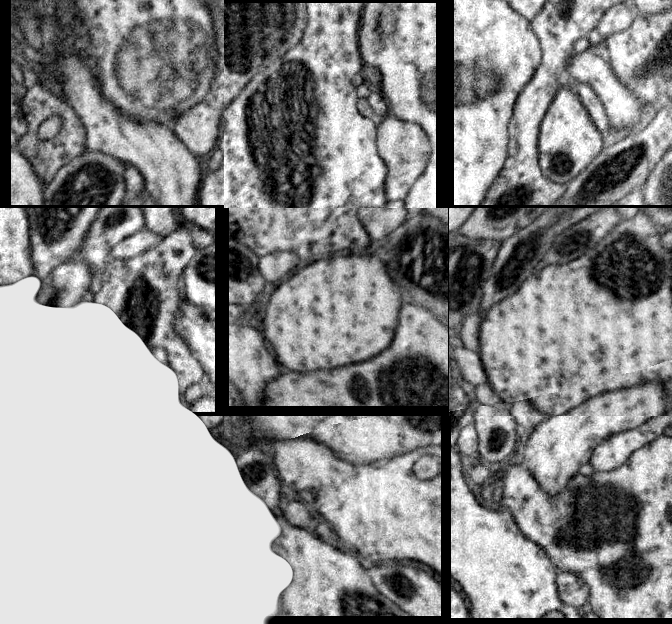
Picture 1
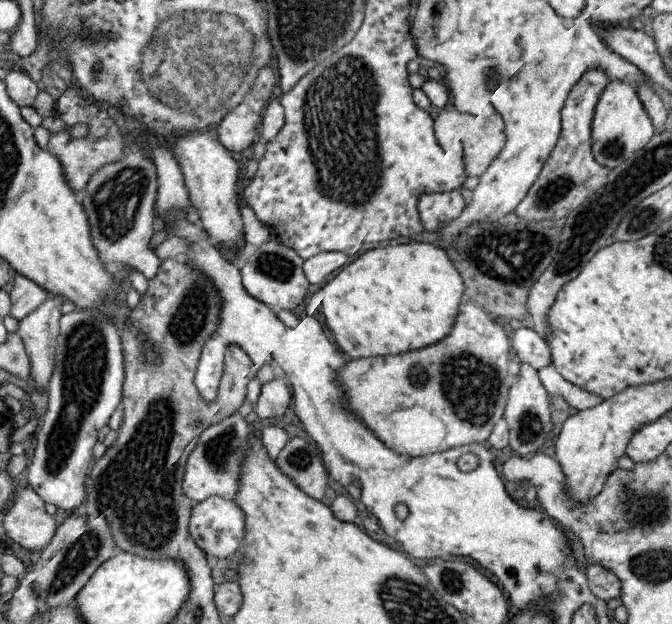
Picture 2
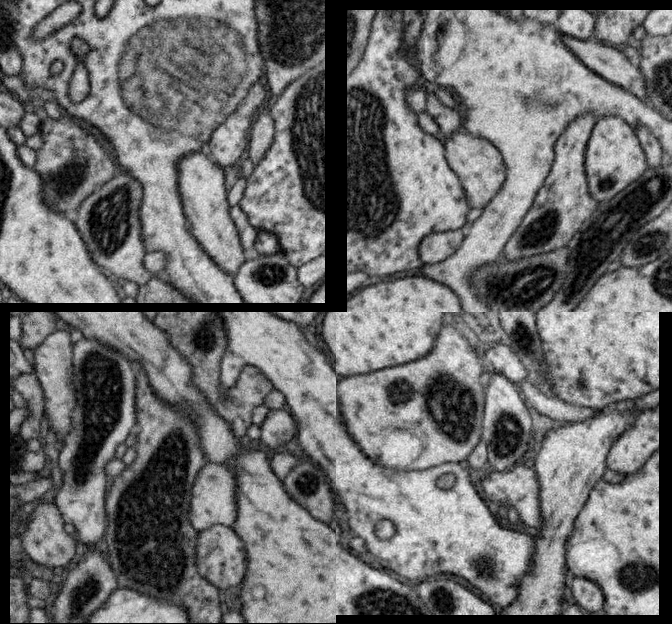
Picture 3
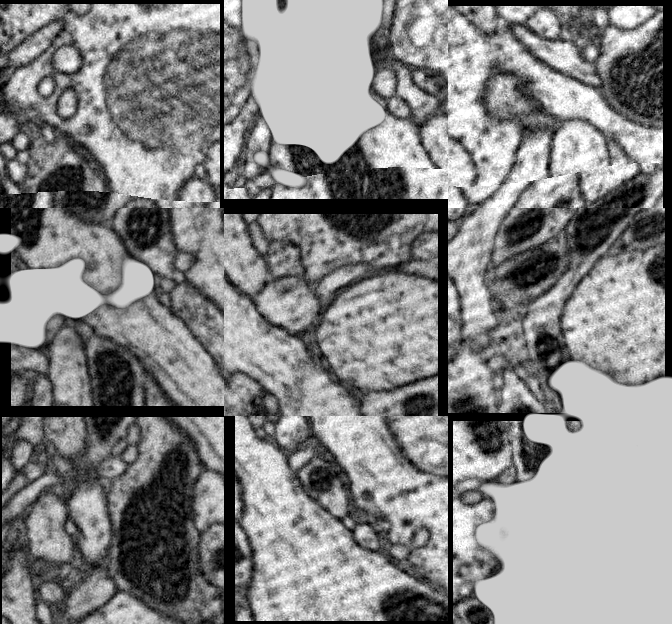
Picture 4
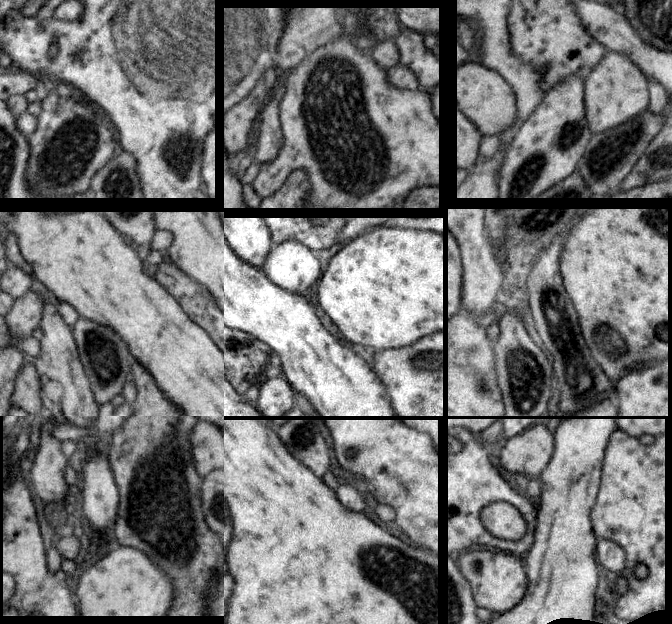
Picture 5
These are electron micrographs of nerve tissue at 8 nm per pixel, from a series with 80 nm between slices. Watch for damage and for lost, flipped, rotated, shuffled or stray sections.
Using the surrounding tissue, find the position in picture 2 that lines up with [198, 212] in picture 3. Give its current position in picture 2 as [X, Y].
[207, 202]

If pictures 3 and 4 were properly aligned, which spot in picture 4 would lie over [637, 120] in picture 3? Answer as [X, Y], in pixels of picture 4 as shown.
[602, 116]

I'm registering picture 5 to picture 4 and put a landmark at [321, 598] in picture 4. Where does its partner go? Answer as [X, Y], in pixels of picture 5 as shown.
[307, 559]

